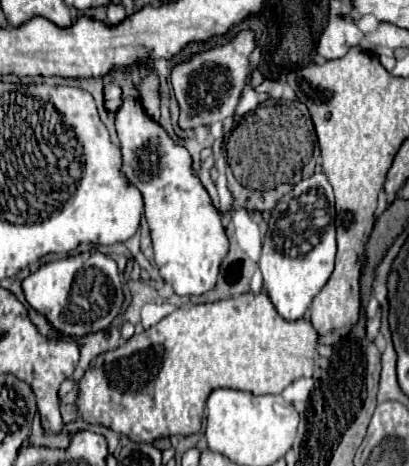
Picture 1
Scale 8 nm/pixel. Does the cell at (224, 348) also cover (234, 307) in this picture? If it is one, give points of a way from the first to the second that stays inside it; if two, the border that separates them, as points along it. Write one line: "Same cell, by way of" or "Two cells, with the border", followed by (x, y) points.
Same cell, by way of (222, 326)

